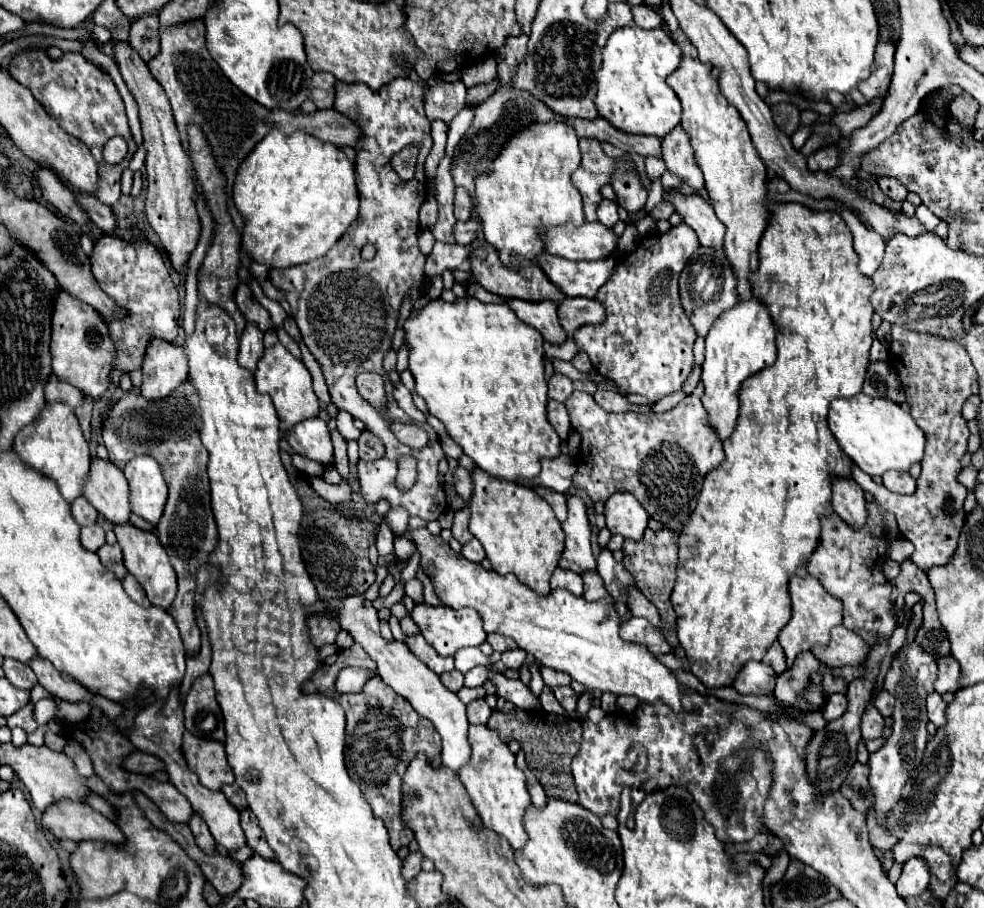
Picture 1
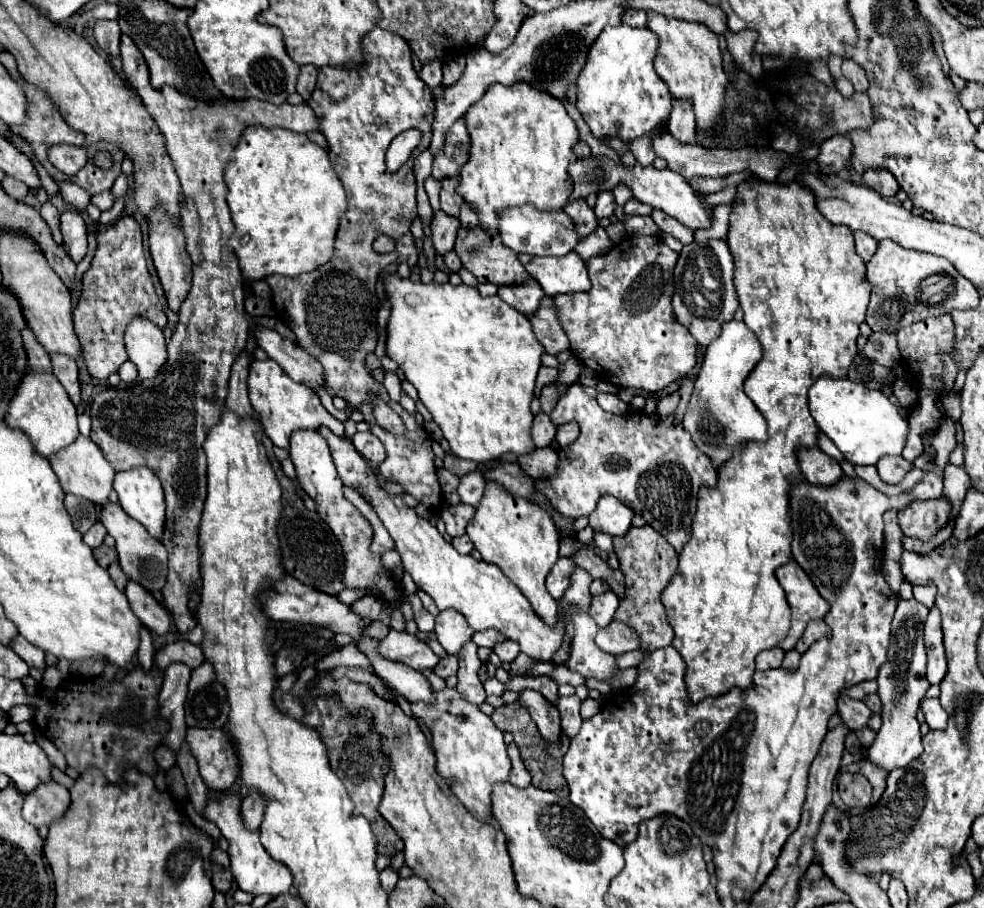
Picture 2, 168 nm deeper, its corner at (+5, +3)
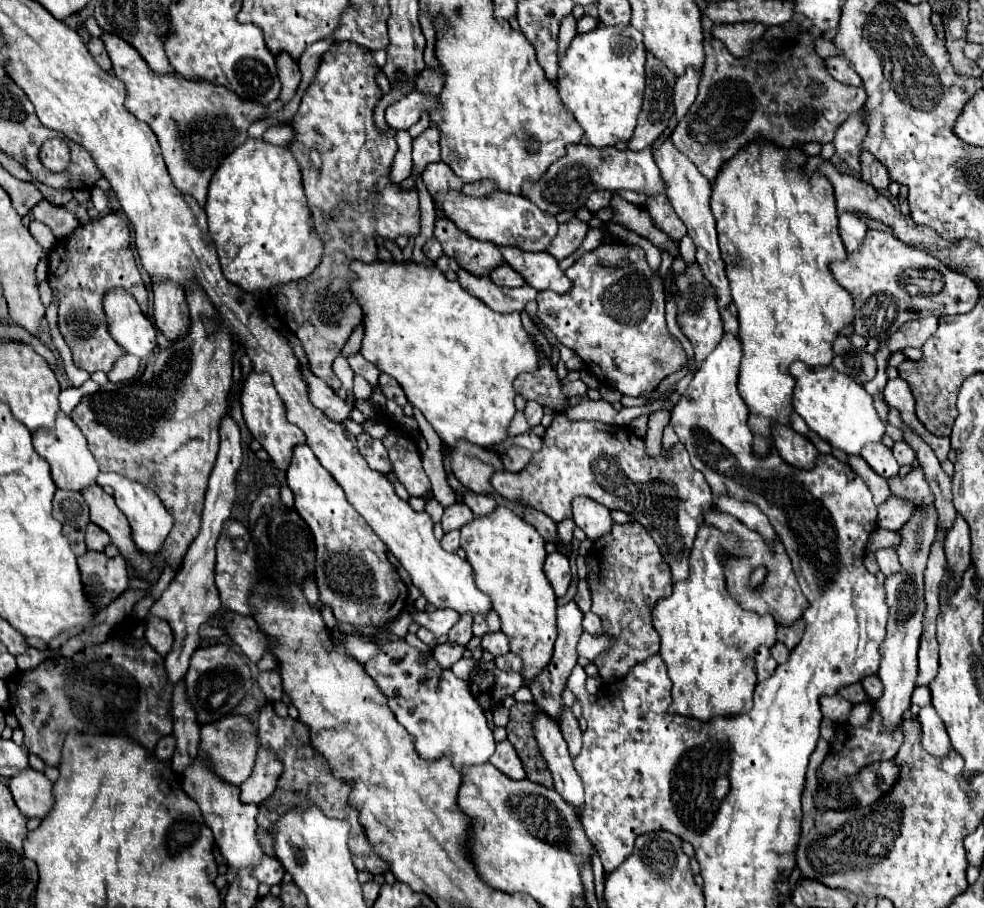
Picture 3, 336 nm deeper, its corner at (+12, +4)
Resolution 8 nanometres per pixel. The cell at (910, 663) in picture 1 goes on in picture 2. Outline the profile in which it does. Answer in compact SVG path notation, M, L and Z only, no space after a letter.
M899 599L897 611L893 617L891 629L891 645L889 655L883 667L879 669L879 699L881 699L881 731L877 733L873 745L869 747L869 761L881 765L885 771L893 771L899 767L907 767L913 759L923 753L917 707L929 689L929 681L925 677L925 645L923 645L923 623L927 619L929 609L917 599Z

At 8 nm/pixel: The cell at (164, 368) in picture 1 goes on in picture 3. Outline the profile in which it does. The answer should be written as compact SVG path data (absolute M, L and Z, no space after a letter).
M112 290L104 298L110 336L128 352L146 358L156 348L156 330L126 290Z

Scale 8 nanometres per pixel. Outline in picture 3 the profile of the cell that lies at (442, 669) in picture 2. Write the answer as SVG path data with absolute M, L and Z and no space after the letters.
M446 642L446 644L436 644L432 654L434 654L434 658L438 660L440 668L450 668L456 660L462 658L462 652L464 652L462 646L456 646L456 644Z

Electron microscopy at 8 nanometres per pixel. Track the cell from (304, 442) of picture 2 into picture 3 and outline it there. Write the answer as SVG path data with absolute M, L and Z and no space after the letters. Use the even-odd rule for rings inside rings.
M298 444L286 470L294 492L296 512L308 522L316 540L316 584L320 602L334 610L338 622L352 626L382 626L392 622L406 606L408 588L386 558L386 546L346 500L344 490L318 462L308 444ZM394 570L394 576L392 576Z

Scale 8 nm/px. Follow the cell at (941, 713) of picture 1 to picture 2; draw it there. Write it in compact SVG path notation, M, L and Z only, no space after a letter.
M923 699L921 701L921 709L925 713L925 721L929 725L929 729L945 729L949 715L947 711L941 707L939 699Z

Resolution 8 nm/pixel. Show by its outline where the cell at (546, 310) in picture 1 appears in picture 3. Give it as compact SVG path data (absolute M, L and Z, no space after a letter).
M508 264L492 270L490 278L492 278L494 284L498 284L498 286L508 286L508 288L518 288L518 286L524 286L524 284L526 284L524 278L522 278L516 270L512 270Z

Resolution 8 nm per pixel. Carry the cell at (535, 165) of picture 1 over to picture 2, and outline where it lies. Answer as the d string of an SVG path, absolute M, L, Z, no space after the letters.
M495 83L489 87L483 99L479 99L479 103L475 103L467 111L465 123L471 135L471 157L461 167L457 193L473 205L483 227L495 229L499 221L497 211L513 205L533 203L537 209L565 207L567 195L571 191L567 179L567 165L575 161L573 145L579 141L579 131L559 99L551 99L551 95L547 95L545 91L535 91L535 87L531 87L529 83Z

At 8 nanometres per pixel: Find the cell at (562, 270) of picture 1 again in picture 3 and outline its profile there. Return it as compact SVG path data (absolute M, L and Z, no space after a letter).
M514 246L500 248L506 262L522 274L526 284L536 290L554 290L558 294L566 294L572 290L572 282L566 278L558 260L548 252L524 252Z

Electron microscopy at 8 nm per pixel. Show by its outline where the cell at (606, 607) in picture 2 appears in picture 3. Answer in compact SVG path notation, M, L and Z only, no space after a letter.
M586 612L584 614L584 630L590 632L590 634L602 634L602 624L600 624L600 618L594 614L594 612Z

